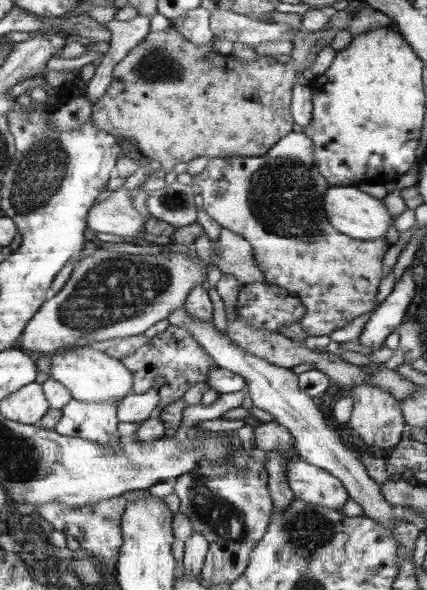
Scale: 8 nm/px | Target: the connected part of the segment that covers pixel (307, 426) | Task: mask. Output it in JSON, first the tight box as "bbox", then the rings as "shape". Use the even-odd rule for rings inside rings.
{"bbox":[167,305,394,533],"shape":[[[184,305],[174,309],[167,319],[170,325],[187,330],[217,366],[243,376],[253,405],[271,413],[275,422],[285,426],[291,432],[298,457],[307,463],[315,464],[315,467],[322,468],[341,480],[351,499],[364,509],[364,515],[387,526],[392,533],[394,507],[384,501],[379,483],[369,477],[358,454],[343,445],[339,432],[327,426],[319,399],[314,399],[308,393],[301,391],[298,375],[292,369],[274,366],[249,353],[246,349],[236,346],[229,337],[226,337],[225,331],[215,329],[211,321],[199,321],[199,318],[192,318]]]}

